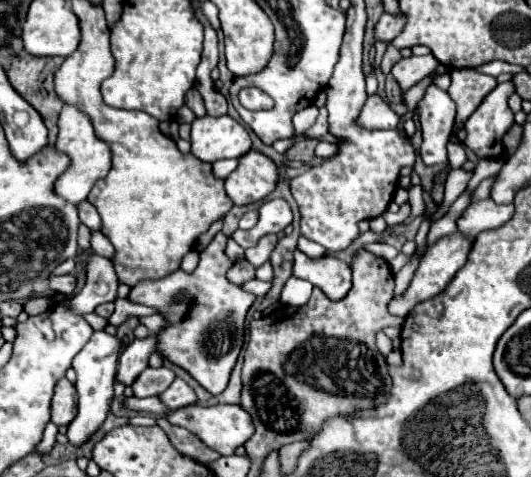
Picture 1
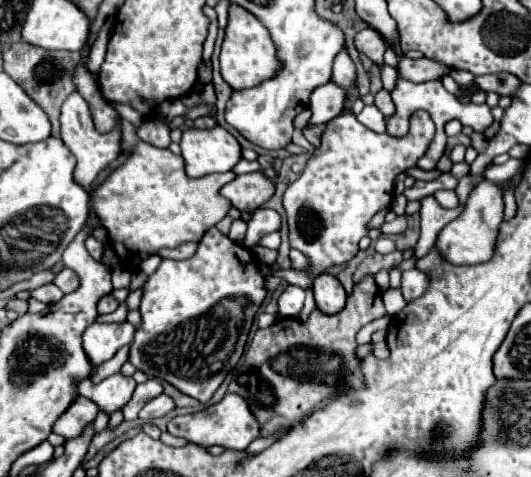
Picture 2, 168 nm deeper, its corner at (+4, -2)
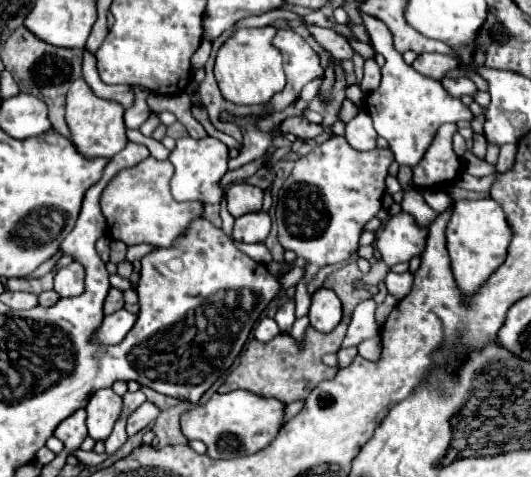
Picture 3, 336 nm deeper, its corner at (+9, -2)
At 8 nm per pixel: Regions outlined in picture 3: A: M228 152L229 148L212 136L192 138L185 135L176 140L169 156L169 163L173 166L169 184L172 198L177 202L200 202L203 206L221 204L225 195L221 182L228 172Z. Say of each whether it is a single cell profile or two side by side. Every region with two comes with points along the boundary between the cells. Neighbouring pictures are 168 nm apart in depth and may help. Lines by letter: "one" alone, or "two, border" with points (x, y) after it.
A: one

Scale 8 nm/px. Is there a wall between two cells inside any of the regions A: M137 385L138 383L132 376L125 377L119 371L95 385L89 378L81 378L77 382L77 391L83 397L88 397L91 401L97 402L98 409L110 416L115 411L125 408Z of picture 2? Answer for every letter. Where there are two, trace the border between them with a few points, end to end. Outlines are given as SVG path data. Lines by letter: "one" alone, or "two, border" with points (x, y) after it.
A: one

